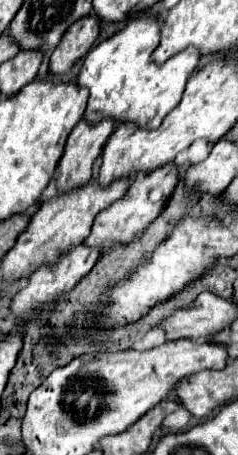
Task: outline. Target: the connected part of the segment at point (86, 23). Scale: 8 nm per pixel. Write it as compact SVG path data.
M85 16L75 24L71 24L51 54L49 60L51 74L63 74L77 60L81 60L95 44L99 30L101 30L101 20L97 16Z

